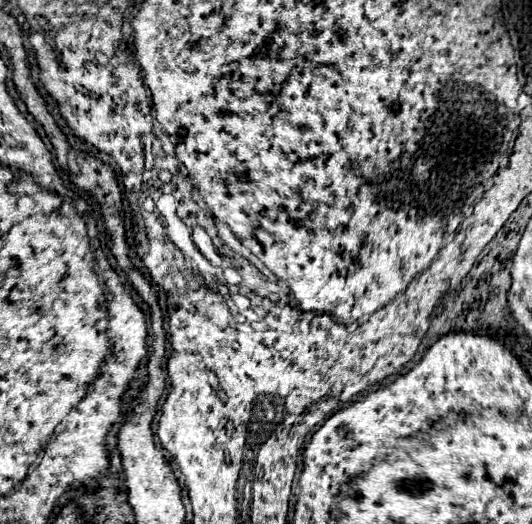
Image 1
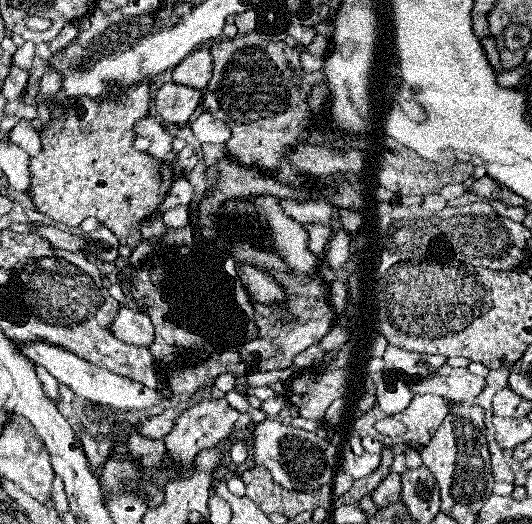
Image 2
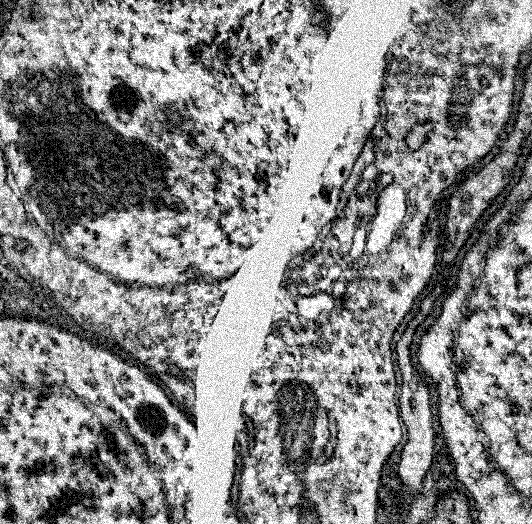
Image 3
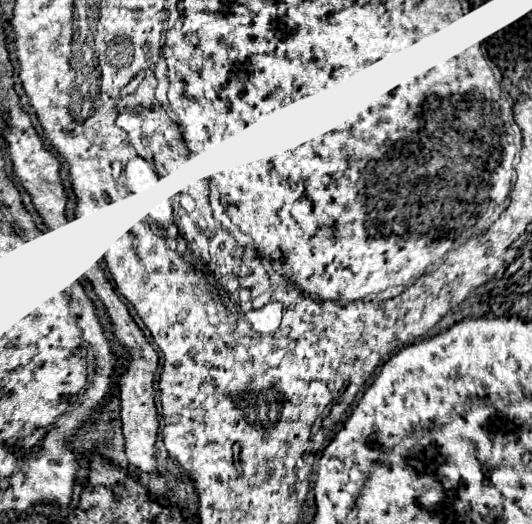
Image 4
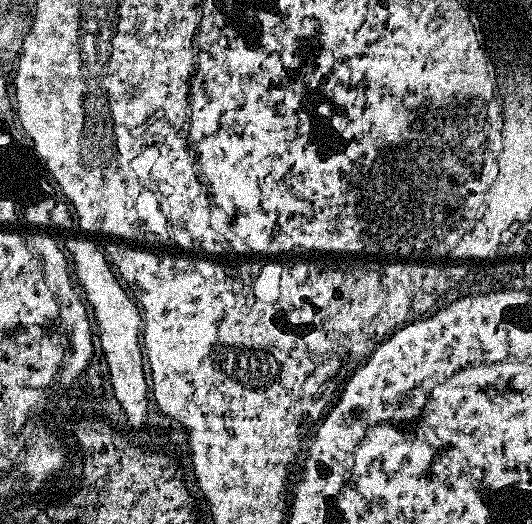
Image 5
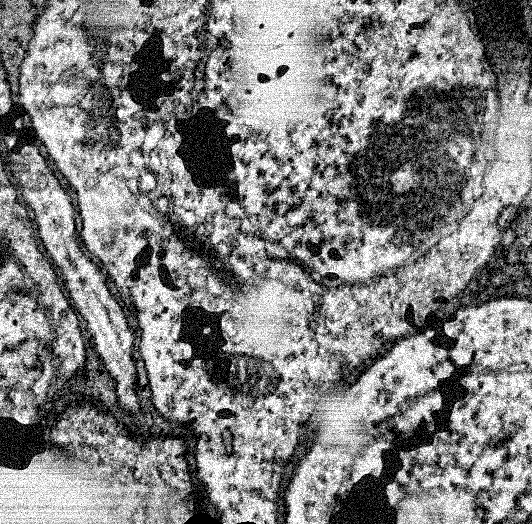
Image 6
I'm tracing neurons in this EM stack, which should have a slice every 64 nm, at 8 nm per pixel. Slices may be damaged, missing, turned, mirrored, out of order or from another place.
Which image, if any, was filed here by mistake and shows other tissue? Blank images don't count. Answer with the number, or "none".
2

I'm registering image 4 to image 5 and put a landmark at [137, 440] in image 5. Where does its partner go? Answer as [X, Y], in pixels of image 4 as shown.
[142, 468]

